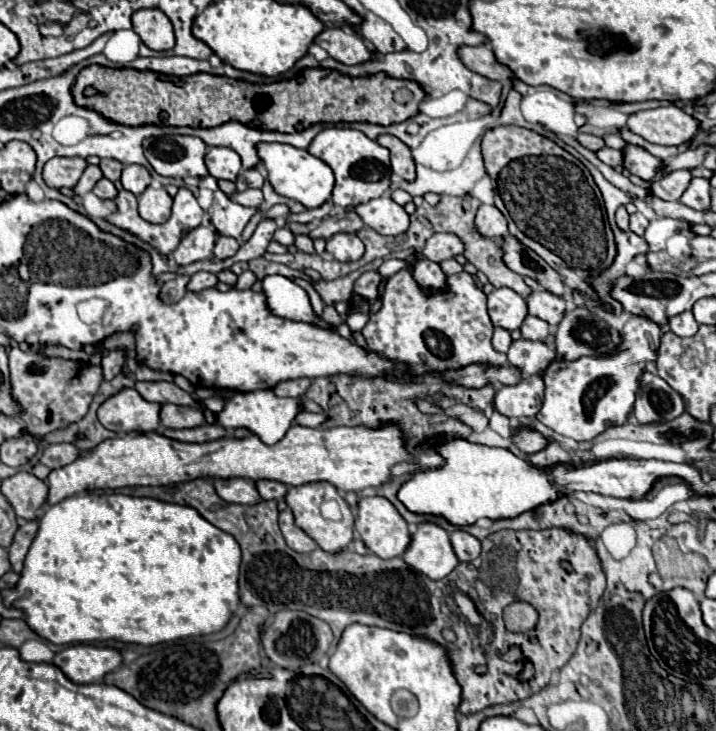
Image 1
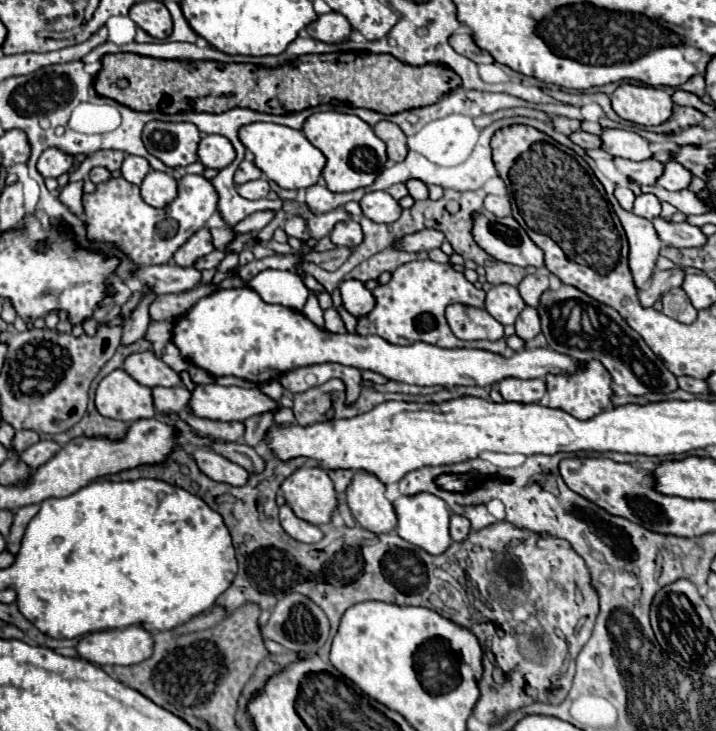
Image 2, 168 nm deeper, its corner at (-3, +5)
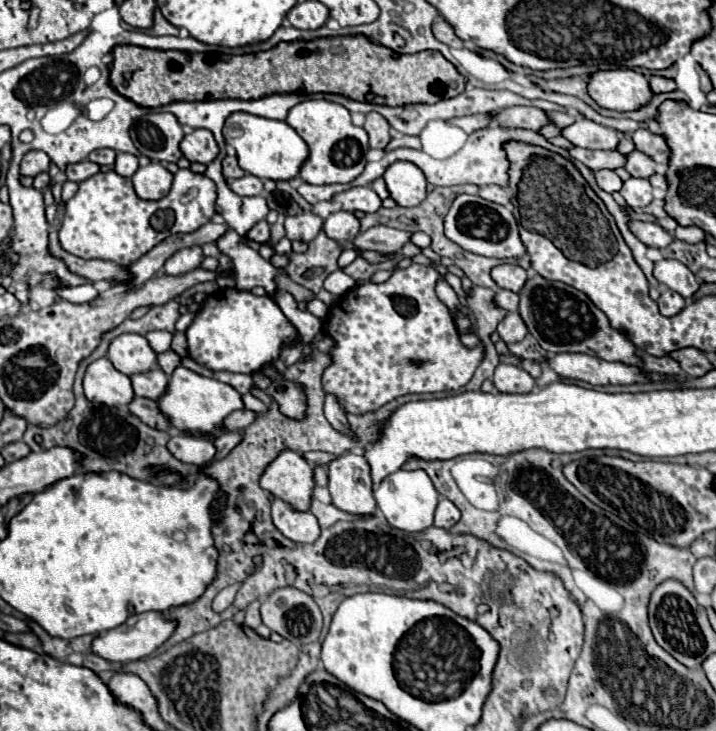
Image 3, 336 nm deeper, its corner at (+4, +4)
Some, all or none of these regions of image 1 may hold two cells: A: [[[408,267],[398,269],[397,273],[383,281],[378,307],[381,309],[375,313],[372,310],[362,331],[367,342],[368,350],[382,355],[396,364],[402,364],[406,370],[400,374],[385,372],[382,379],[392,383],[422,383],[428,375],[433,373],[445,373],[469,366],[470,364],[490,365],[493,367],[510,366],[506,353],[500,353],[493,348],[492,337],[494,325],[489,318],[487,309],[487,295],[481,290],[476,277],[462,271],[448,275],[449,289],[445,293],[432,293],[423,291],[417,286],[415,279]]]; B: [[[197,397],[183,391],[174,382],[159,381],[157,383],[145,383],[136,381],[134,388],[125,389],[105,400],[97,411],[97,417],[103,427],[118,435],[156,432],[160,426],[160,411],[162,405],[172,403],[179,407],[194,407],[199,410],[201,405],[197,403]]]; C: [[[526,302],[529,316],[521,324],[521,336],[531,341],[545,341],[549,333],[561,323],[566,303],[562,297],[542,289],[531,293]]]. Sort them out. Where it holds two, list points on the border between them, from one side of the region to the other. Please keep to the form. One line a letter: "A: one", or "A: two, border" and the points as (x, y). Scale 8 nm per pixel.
A: one
B: two, border (134, 387), (143, 398), (151, 402), (157, 402), (161, 406)
C: two, border (529, 315), (533, 314), (542, 318), (552, 329)

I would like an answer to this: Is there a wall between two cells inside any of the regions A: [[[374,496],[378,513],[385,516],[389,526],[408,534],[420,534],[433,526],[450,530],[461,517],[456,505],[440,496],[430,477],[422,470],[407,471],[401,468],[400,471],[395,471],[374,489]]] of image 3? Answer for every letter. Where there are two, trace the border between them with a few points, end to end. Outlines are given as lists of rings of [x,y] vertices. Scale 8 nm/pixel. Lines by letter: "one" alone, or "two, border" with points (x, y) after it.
A: two, border (440, 496), (434, 510), (434, 525)

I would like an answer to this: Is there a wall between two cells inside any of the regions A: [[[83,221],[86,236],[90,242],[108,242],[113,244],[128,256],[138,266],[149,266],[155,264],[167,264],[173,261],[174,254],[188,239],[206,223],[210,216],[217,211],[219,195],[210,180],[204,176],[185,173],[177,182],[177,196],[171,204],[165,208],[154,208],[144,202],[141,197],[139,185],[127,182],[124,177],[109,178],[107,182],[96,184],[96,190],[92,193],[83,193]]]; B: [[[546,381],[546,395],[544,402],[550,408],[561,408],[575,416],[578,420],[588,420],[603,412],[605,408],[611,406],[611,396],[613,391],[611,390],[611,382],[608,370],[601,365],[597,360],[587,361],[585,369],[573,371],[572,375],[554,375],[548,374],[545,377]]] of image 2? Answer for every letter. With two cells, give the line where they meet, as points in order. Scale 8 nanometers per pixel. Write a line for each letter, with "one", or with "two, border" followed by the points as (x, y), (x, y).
A: one
B: one

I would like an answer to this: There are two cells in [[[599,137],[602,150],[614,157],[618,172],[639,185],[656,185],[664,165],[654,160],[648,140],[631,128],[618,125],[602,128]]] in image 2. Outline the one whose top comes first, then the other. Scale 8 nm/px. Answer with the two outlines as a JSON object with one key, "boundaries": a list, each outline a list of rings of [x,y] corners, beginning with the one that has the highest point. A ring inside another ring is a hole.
{"boundaries":[[[[614,126],[602,128],[599,135],[601,148],[613,157],[626,158],[632,161],[643,161],[653,158],[650,143],[631,128]]],[[[614,157],[614,166],[623,176],[631,178],[639,185],[656,185],[663,174],[664,165],[654,158],[643,161],[632,161],[626,158]]]]}

